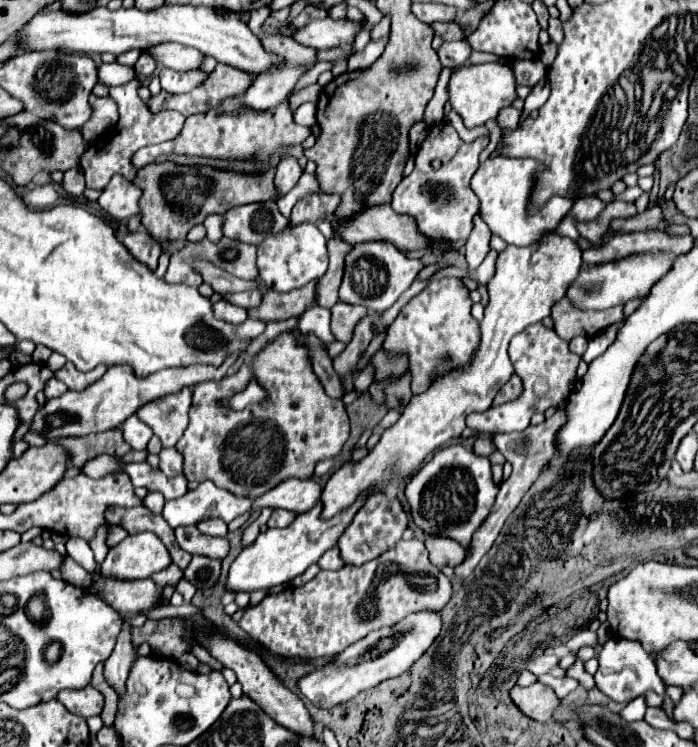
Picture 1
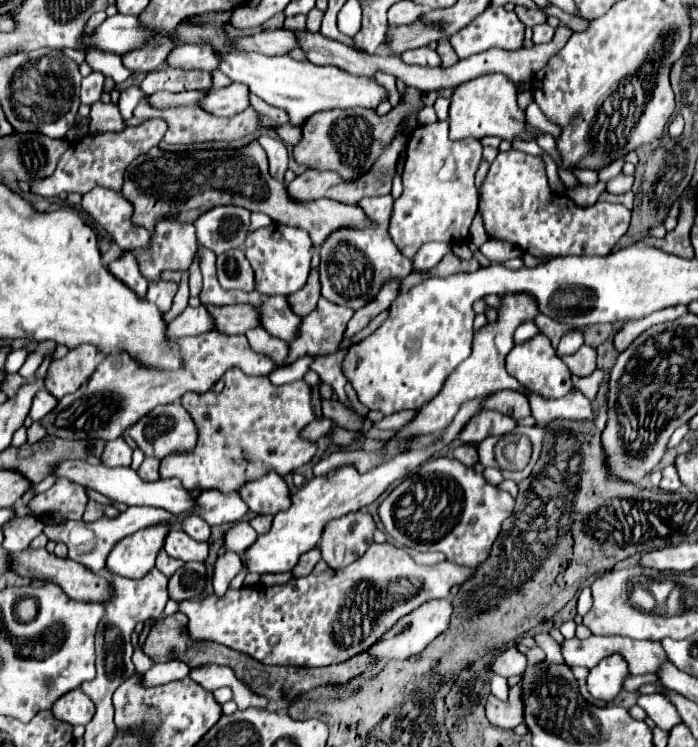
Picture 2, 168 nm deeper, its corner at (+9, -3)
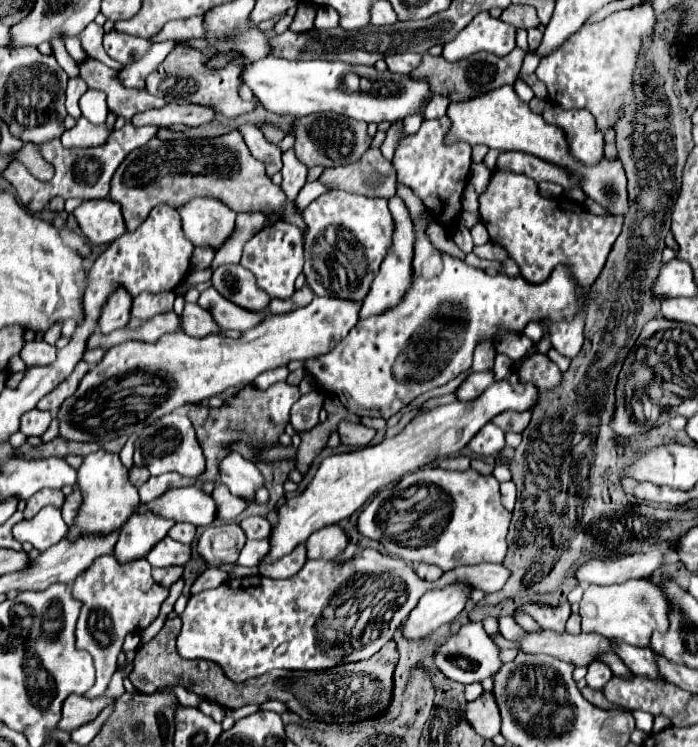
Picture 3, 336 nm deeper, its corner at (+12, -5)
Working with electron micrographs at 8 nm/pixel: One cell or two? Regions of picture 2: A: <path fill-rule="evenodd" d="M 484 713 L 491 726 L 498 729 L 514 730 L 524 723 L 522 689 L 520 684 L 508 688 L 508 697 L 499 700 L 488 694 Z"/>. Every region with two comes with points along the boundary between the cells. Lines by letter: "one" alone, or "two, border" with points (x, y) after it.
A: one

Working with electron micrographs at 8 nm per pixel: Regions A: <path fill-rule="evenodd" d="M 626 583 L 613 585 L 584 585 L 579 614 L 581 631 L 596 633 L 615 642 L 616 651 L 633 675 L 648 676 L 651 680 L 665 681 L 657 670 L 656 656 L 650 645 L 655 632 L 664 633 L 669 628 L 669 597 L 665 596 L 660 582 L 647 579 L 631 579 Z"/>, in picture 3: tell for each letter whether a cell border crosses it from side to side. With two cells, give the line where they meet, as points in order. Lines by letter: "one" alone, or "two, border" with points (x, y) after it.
A: two, border (612, 639), (614, 637), (634, 646), (648, 646)

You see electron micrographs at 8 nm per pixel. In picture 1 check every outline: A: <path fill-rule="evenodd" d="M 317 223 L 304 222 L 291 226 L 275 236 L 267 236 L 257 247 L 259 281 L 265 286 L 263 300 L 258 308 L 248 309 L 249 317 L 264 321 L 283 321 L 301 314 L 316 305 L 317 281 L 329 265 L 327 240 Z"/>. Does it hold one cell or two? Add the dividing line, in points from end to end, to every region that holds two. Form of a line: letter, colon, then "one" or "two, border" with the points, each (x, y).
A: two, border (316, 281), (312, 279), (303, 286), (289, 291), (280, 292), (271, 288), (266, 290)

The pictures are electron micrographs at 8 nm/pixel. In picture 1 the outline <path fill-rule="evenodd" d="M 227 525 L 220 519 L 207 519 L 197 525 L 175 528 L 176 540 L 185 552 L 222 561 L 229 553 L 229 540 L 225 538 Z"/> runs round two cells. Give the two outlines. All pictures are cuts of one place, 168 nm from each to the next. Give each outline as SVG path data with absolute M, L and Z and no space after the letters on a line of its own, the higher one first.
M207 519L197 524L199 533L207 536L225 537L228 529L227 525L220 519Z
M197 525L175 528L176 540L185 552L191 555L207 556L222 561L229 553L229 540L225 537L207 536L199 533Z

